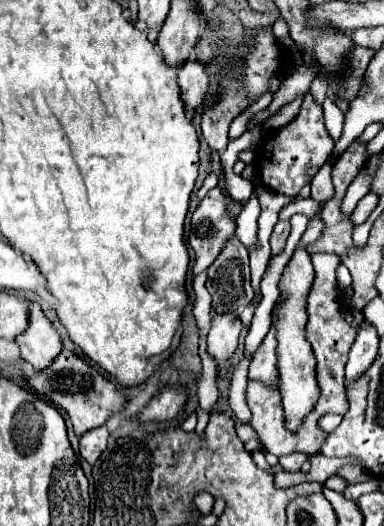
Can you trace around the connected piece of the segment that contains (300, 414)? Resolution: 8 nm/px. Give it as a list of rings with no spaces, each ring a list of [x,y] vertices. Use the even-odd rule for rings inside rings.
[[[297,249],[293,253],[293,259],[287,263],[279,289],[285,295],[283,309],[279,311],[279,321],[277,321],[277,355],[279,355],[279,377],[281,377],[281,397],[283,397],[283,407],[285,407],[285,427],[289,431],[297,431],[301,421],[305,421],[305,415],[313,411],[317,399],[319,399],[319,387],[317,387],[317,373],[315,373],[315,355],[305,339],[305,297],[311,289],[315,277],[315,269],[311,263],[311,257],[305,253],[305,249]]]

